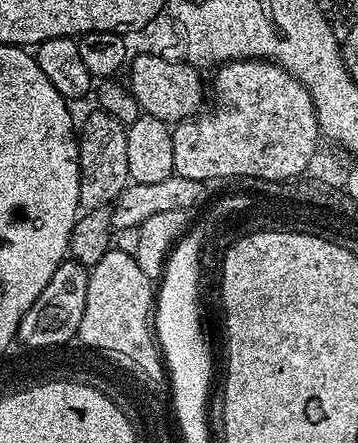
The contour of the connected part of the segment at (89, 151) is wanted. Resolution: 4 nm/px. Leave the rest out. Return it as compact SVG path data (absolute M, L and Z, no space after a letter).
M99 108L93 110L87 116L86 123L83 126L81 123L80 137L78 138L78 204L86 212L113 204L120 196L120 192L124 192L130 182L127 125L104 110Z

